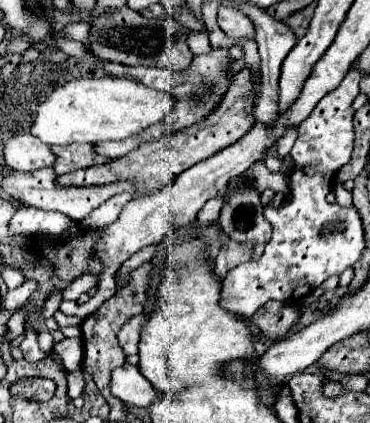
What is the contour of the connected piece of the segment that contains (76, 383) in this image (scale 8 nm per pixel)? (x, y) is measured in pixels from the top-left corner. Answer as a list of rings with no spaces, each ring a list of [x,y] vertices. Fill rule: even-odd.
[[[75,370],[75,372],[69,372],[67,374],[67,382],[69,382],[69,388],[67,388],[67,392],[69,392],[69,398],[71,400],[75,400],[77,396],[81,396],[81,392],[83,392],[83,372],[81,370]]]

